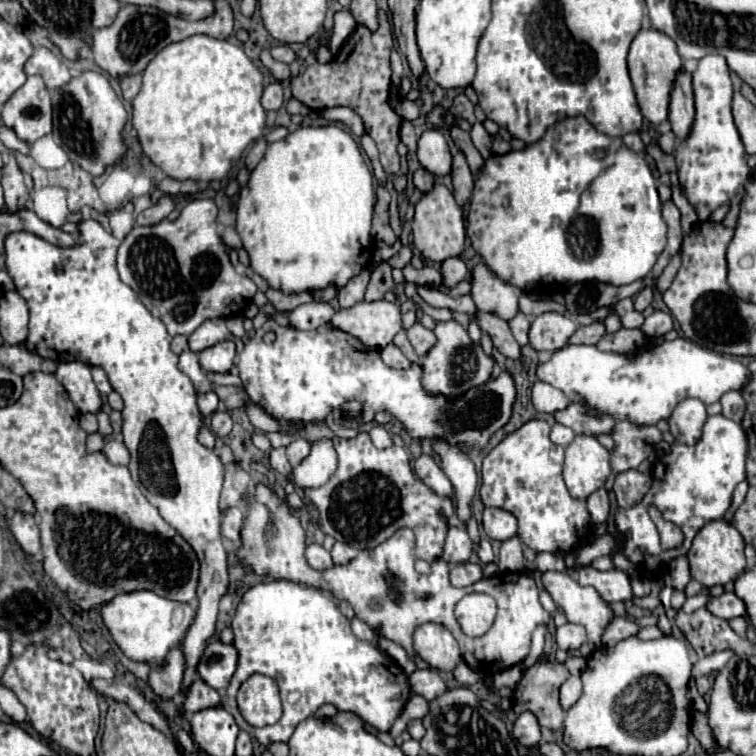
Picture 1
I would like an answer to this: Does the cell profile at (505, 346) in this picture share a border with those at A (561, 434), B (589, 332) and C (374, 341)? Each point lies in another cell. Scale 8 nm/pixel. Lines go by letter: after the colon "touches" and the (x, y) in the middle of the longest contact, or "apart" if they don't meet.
A: apart
B: apart
C: apart

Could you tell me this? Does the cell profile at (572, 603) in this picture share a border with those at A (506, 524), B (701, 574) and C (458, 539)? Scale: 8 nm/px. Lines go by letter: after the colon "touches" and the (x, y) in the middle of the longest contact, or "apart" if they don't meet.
A: apart
B: apart
C: apart

